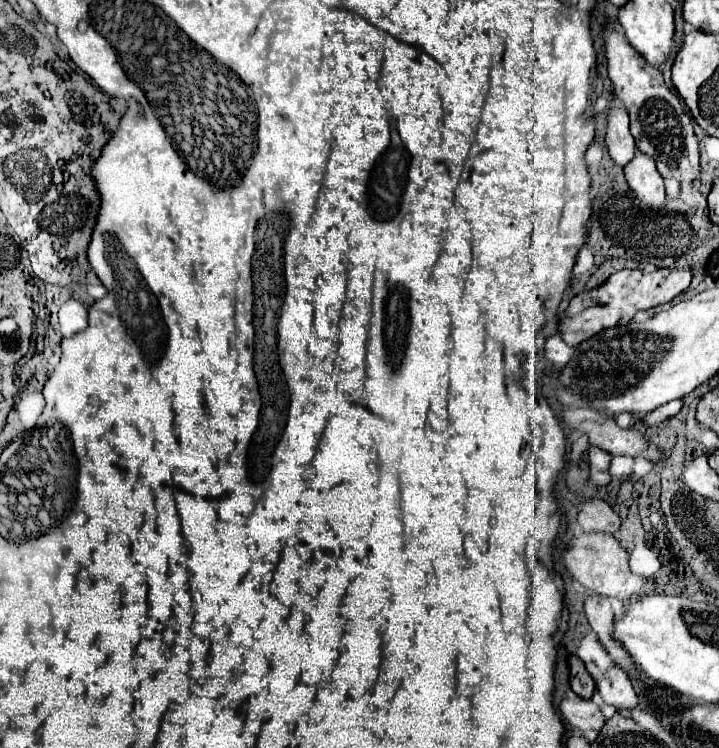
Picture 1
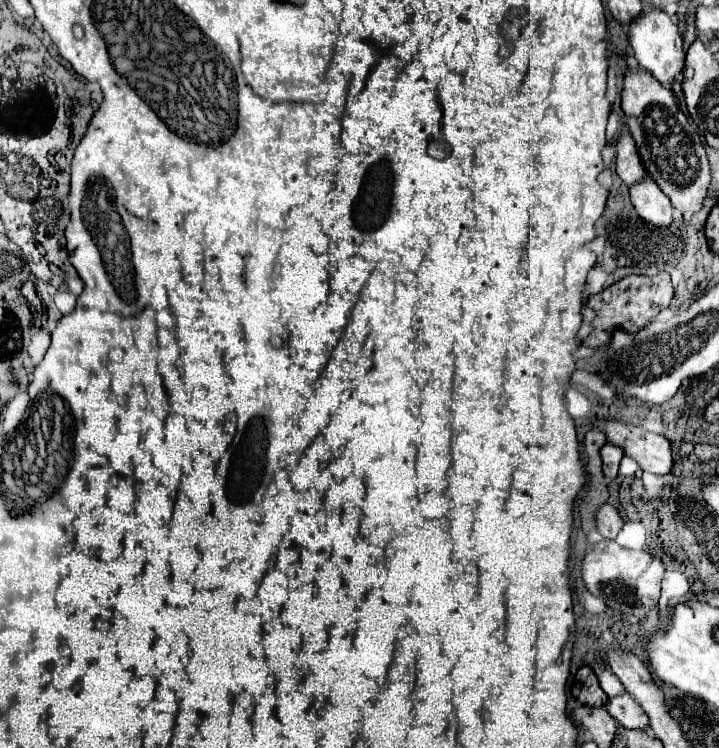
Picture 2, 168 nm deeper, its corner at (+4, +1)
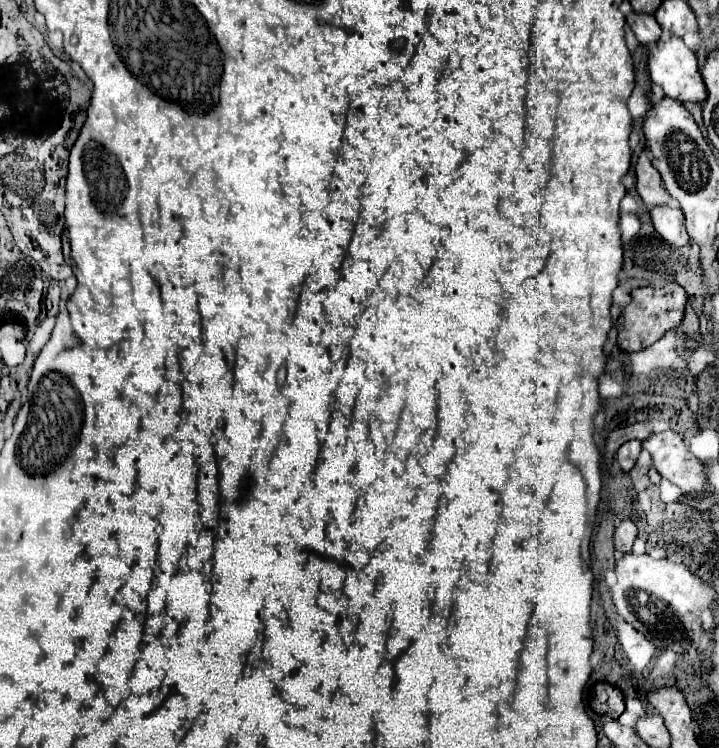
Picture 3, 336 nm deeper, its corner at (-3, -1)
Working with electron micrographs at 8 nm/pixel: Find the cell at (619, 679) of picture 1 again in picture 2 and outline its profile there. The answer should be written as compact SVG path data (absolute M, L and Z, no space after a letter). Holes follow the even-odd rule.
M628 692L608 698L606 710L624 728L640 728L640 730L648 728L646 714L640 710L640 704L636 700L632 700L632 696Z

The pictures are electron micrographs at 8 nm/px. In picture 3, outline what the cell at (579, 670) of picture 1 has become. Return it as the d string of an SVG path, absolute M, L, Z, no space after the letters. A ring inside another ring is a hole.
M597 682L589 696L589 706L599 716L611 716L619 718L625 710L623 692L617 686L611 686L607 682Z

